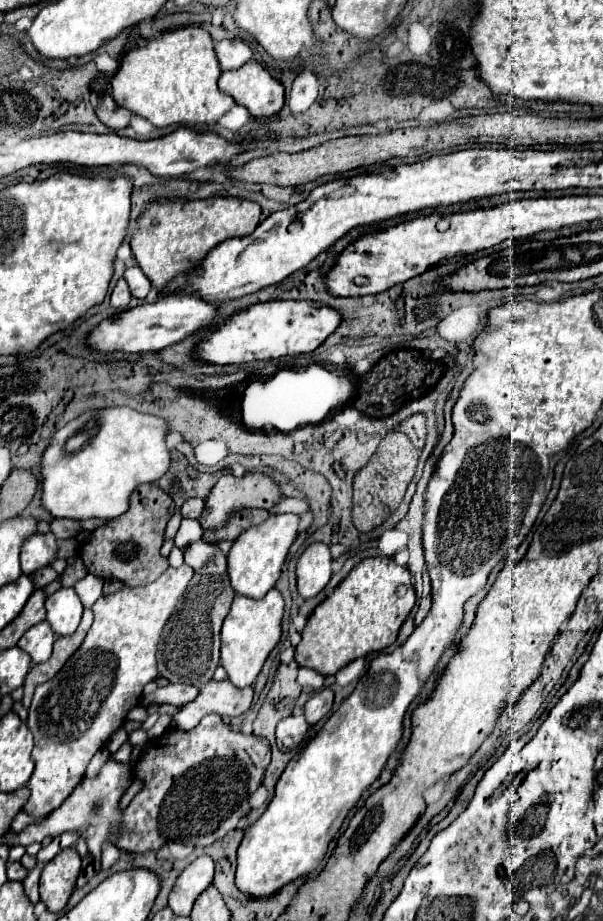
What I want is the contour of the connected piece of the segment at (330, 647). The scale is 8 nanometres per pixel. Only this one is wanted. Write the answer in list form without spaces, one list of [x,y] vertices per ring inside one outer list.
[[[368,557],[314,609],[302,631],[302,641],[296,647],[296,661],[300,667],[334,675],[350,661],[392,645],[414,603],[416,595],[408,567],[398,565],[392,557]]]

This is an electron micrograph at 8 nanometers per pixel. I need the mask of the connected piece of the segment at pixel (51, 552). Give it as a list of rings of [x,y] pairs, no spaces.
[[[36,533],[34,537],[28,537],[22,553],[20,553],[20,563],[22,563],[22,573],[30,575],[42,567],[52,565],[52,561],[56,559],[56,537],[52,533]]]

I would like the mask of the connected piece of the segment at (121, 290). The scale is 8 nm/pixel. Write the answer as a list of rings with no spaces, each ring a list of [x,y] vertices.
[[[118,279],[118,283],[116,283],[116,287],[114,287],[114,291],[112,291],[112,307],[128,307],[128,303],[130,303],[130,291],[128,291],[128,285],[126,285],[126,281],[124,279]]]

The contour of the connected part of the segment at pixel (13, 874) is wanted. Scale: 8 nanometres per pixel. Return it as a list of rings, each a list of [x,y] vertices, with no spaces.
[[[8,863],[8,879],[24,881],[26,875],[28,875],[28,869],[22,867],[22,863]]]

